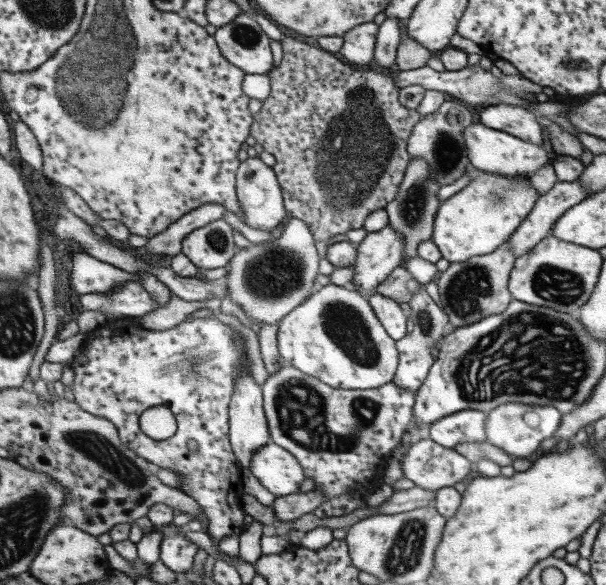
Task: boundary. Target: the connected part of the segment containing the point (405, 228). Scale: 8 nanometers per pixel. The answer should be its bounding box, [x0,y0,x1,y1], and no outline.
[385,157,440,268]

